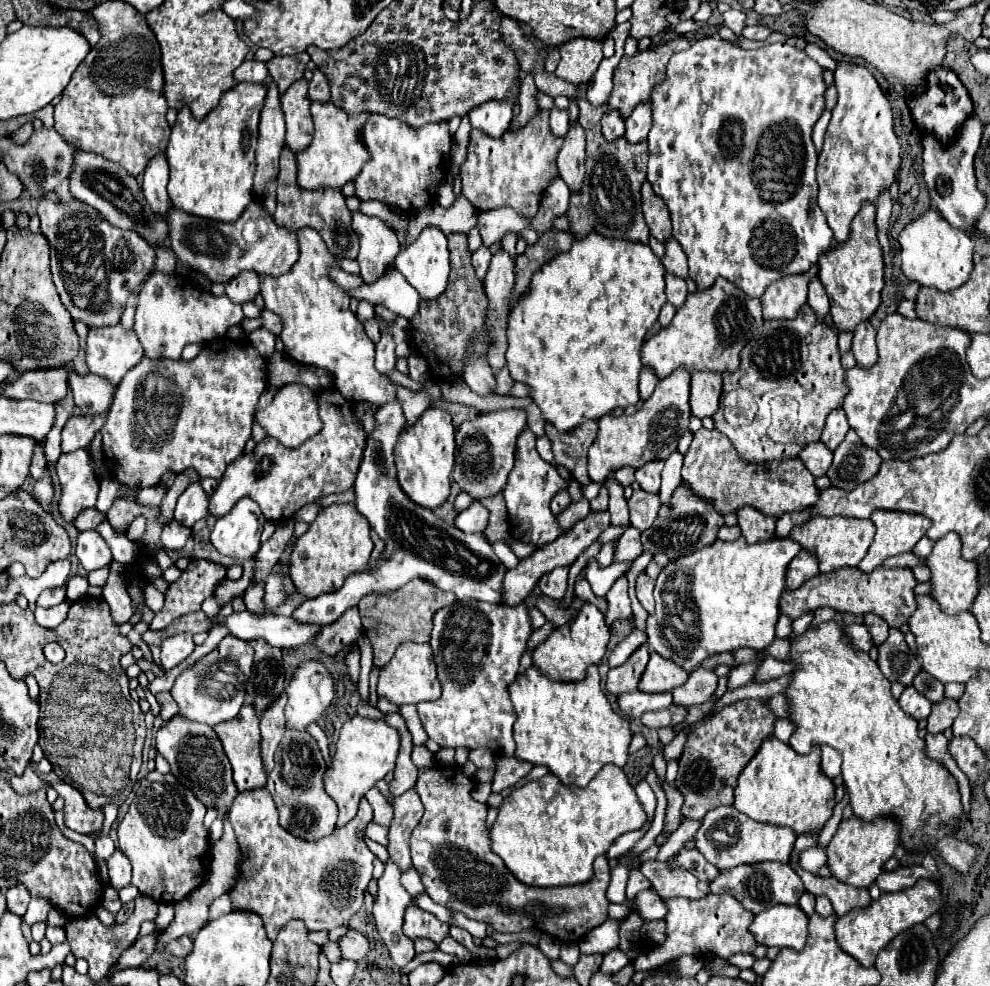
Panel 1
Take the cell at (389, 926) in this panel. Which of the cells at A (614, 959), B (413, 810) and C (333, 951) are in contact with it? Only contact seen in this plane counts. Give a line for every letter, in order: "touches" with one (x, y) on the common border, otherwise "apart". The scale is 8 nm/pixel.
A: apart
B: touches (395, 864)
C: apart

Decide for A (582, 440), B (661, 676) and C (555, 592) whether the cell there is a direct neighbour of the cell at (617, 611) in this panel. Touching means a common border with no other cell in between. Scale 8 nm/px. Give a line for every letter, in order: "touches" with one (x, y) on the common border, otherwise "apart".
A: apart
B: apart
C: apart

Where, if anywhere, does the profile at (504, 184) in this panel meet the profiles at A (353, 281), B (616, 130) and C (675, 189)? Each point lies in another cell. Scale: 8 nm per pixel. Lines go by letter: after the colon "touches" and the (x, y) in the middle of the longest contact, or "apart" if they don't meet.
A: apart
B: apart
C: apart

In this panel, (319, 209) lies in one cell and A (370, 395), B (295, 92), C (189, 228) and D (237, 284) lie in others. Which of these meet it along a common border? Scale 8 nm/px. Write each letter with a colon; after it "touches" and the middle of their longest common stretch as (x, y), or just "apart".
A: touches (321, 238)
B: touches (291, 149)
C: touches (282, 226)
D: apart

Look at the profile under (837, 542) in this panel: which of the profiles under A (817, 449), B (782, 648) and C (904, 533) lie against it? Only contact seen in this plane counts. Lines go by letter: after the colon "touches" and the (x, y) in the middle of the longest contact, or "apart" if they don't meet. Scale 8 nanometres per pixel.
A: apart
B: apart
C: touches (872, 540)

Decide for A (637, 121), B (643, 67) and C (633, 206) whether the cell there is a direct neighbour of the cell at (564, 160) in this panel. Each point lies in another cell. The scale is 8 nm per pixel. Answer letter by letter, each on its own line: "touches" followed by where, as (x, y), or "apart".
A: apart
B: apart
C: touches (584, 156)

